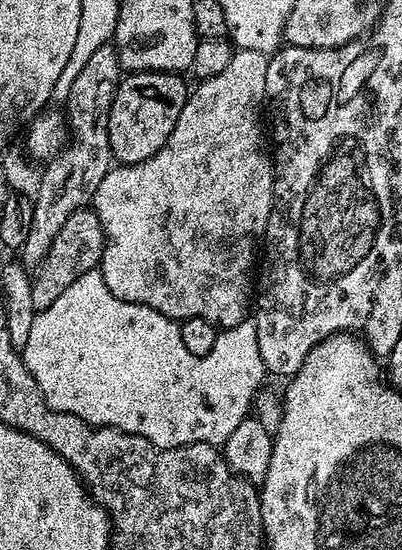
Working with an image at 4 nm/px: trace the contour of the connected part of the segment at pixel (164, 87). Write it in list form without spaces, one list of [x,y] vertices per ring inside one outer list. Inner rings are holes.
[[[133,71],[117,86],[107,123],[114,162],[122,165],[143,163],[164,147],[171,131],[175,131],[175,123],[179,123],[179,111],[183,111],[191,92],[183,78],[176,73]]]

